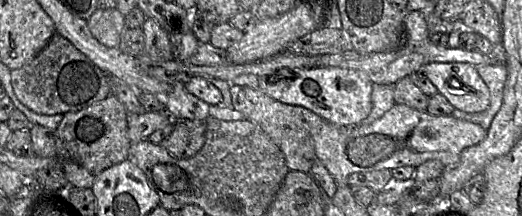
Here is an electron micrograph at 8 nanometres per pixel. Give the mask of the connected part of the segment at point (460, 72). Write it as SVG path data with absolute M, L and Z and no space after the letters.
M432 62L418 72L423 73L455 109L477 113L490 105L489 89L472 64Z

